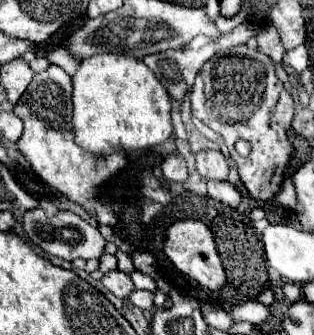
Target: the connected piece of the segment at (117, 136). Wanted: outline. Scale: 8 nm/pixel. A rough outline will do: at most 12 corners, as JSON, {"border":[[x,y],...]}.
{"border":[[102,53],[72,77],[76,143],[94,155],[172,137],[142,59]]}

